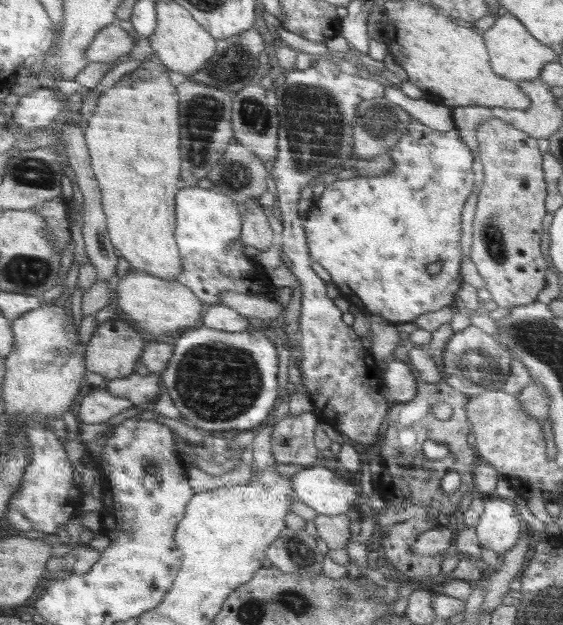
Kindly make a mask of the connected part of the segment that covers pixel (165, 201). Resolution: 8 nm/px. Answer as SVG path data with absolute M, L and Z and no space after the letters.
M158 60L143 62L137 70L123 76L101 96L87 128L87 142L93 167L101 182L104 208L108 215L110 238L136 269L173 282L181 274L180 248L174 242L177 230L176 198L183 184L180 181L180 116L178 92L170 84L168 69Z

